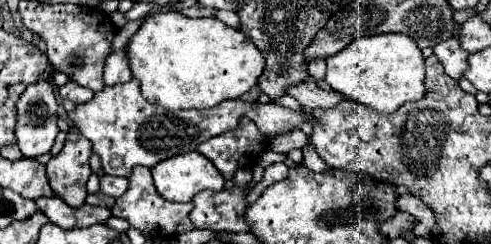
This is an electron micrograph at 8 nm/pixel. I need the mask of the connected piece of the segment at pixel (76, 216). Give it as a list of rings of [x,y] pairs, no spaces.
[[[50,196],[50,198],[38,198],[36,200],[38,210],[42,210],[52,224],[60,228],[88,228],[94,224],[104,224],[112,210],[104,206],[90,206],[82,204],[82,208],[70,208],[62,198]]]

